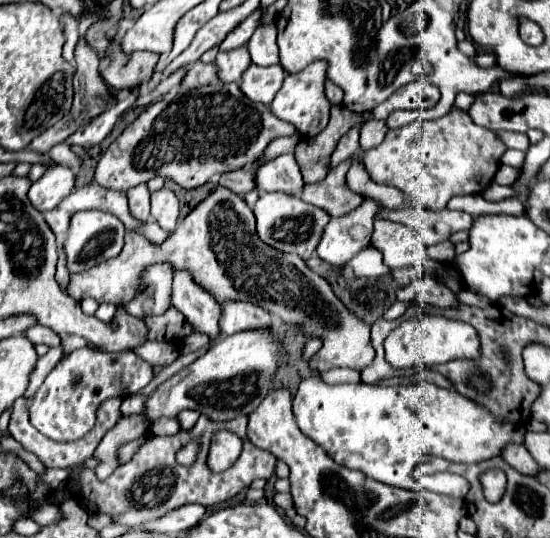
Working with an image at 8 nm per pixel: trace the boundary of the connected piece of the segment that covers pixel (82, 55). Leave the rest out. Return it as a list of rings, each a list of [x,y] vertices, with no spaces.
[[[80,35],[80,41],[76,45],[74,55],[76,55],[76,75],[74,75],[74,103],[72,103],[72,109],[70,109],[70,113],[64,119],[60,119],[56,125],[52,125],[48,131],[44,131],[42,135],[38,135],[30,143],[30,149],[38,151],[42,155],[48,155],[54,145],[62,143],[68,135],[72,135],[76,129],[80,129],[82,125],[86,125],[92,117],[96,117],[98,113],[102,113],[104,107],[106,107],[106,103],[110,101],[108,89],[106,89],[106,85],[104,85],[104,81],[100,77],[100,69],[98,69],[100,59],[98,59],[96,51],[92,51],[92,47],[88,47],[88,43],[84,43],[84,35]]]

